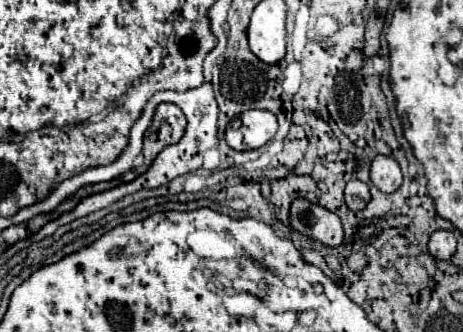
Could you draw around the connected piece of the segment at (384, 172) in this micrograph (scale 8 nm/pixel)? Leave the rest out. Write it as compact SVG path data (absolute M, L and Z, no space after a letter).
M377 155L371 163L371 181L383 193L397 191L403 181L397 161L391 157L385 157L385 155Z

